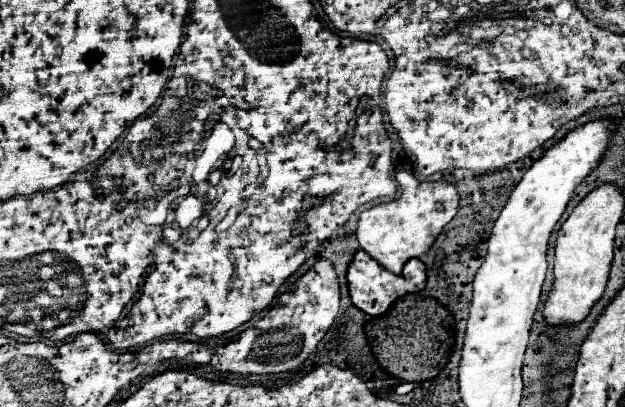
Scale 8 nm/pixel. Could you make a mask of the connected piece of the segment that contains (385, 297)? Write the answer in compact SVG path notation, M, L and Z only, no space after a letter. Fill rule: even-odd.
M357 251L357 255L353 257L353 261L349 265L347 281L349 281L349 293L351 293L353 305L359 307L361 311L365 311L371 317L377 317L377 315L383 315L399 297L403 297L407 293L423 291L425 289L425 281L427 281L427 269L425 269L423 261L411 259L403 267L401 275L393 275L391 271L383 269L375 259L371 259L367 253Z

